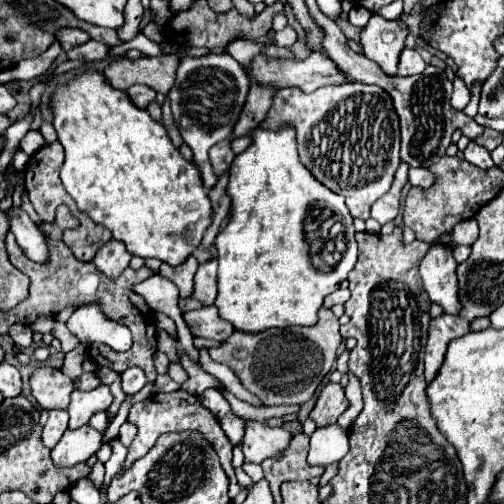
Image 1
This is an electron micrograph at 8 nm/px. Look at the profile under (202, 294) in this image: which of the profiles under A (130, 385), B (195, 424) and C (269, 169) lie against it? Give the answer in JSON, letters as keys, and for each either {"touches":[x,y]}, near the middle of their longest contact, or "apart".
{"A":"apart","B":"apart","C":{"touches":[216,279]}}

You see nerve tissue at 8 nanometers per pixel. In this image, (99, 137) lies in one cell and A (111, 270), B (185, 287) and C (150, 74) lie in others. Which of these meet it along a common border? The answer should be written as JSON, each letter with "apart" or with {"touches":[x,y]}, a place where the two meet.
{"A":{"touches":[124,245]},"B":{"touches":[179,264]},"C":{"touches":[110,84]}}

